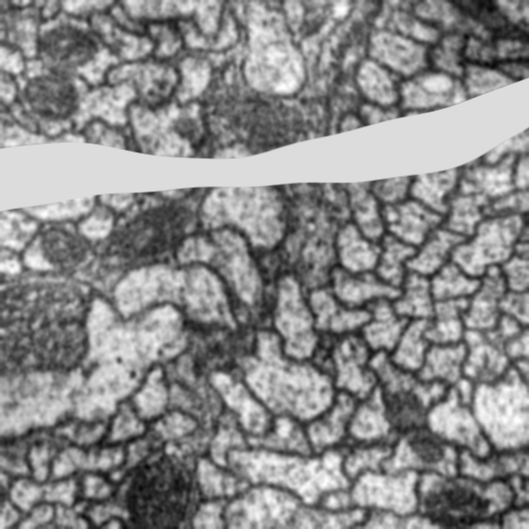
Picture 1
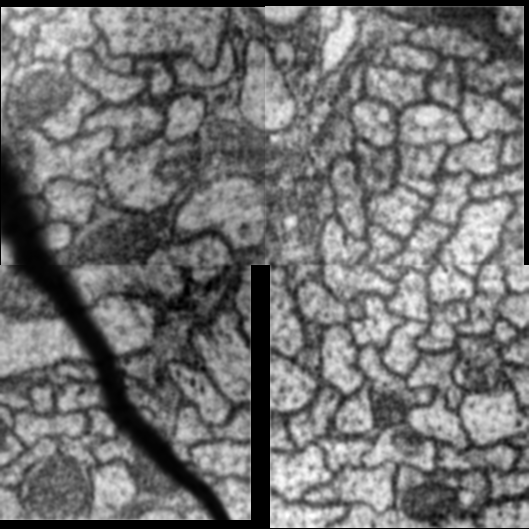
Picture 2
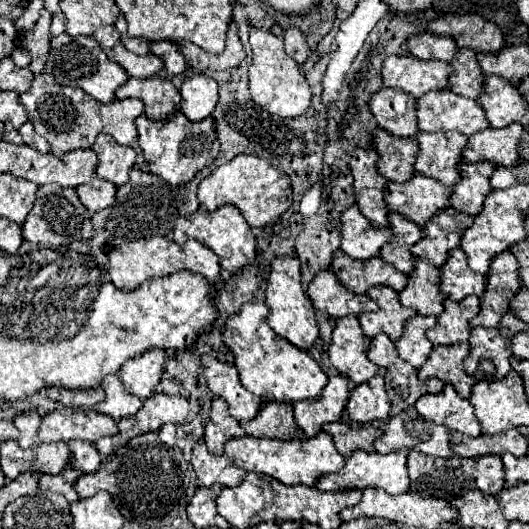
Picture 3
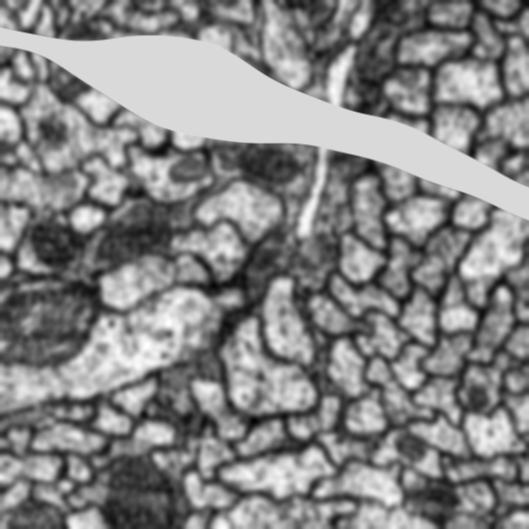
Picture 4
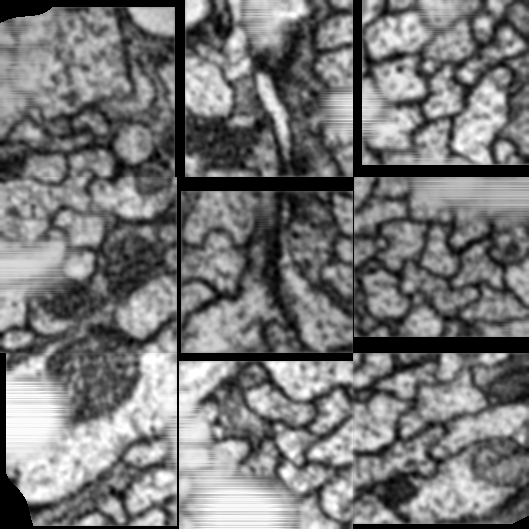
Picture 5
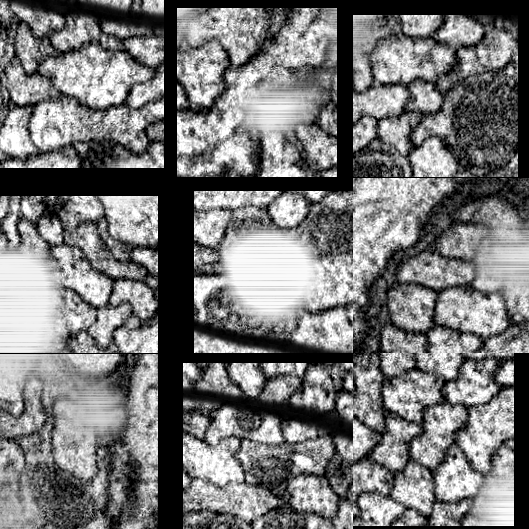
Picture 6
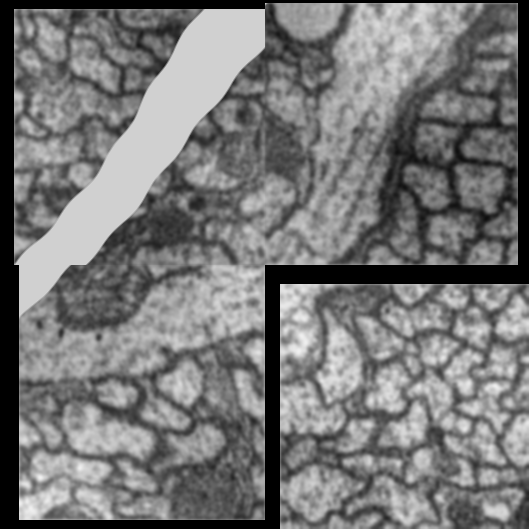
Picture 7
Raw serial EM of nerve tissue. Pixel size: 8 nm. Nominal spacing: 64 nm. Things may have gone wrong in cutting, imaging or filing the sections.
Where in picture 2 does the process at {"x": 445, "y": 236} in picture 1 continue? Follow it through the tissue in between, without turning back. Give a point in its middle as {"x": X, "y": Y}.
{"x": 423, "y": 247}

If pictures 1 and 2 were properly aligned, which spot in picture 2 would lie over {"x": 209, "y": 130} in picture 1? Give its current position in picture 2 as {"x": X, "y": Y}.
{"x": 195, "y": 167}

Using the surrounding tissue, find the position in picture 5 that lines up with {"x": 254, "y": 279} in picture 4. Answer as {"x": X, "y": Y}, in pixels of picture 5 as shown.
{"x": 263, "y": 280}

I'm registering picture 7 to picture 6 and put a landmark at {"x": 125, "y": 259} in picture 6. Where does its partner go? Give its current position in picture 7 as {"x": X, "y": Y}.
{"x": 134, "y": 46}

